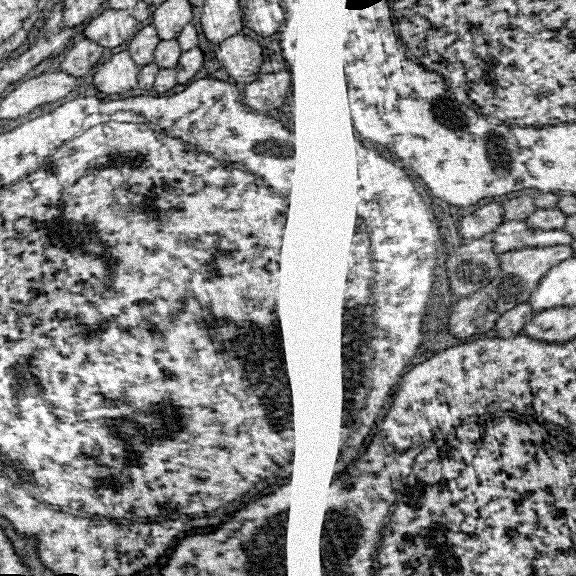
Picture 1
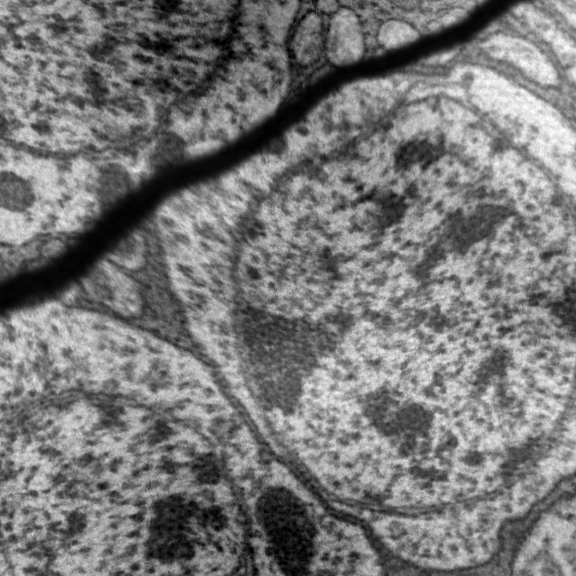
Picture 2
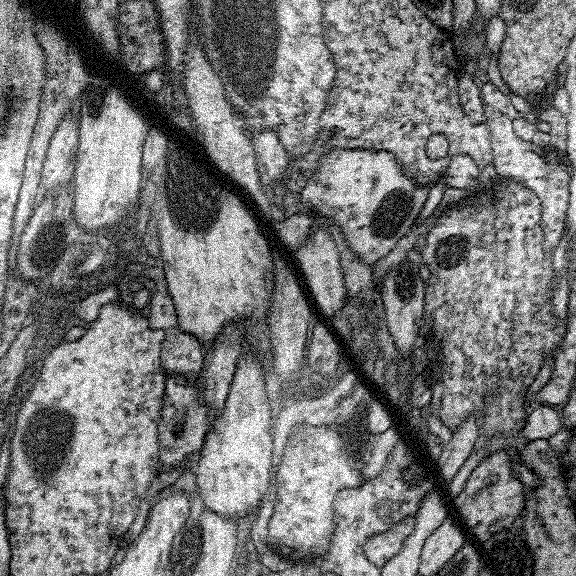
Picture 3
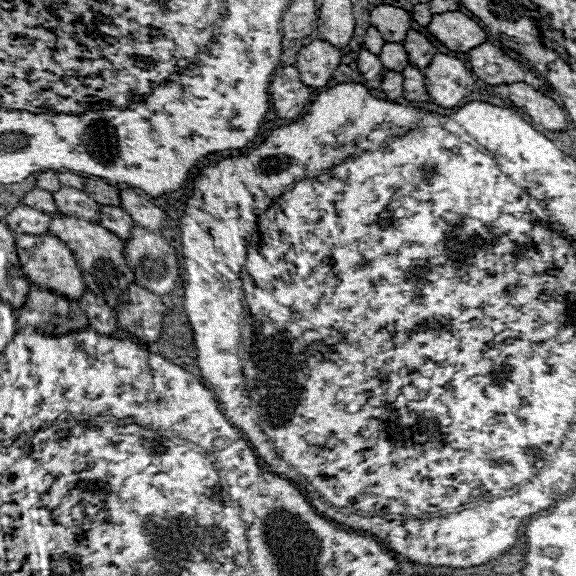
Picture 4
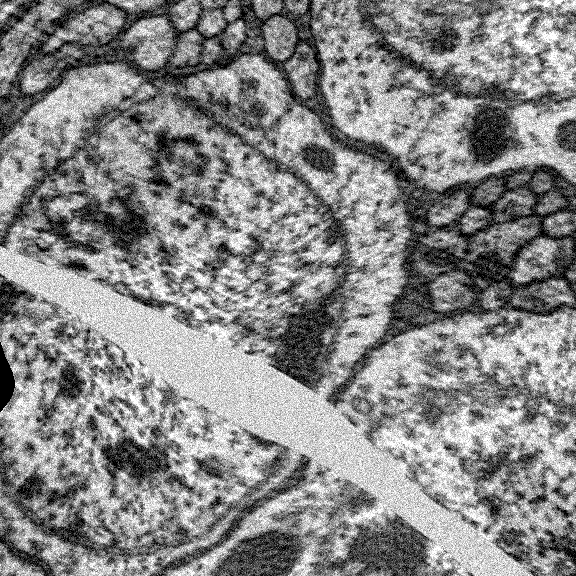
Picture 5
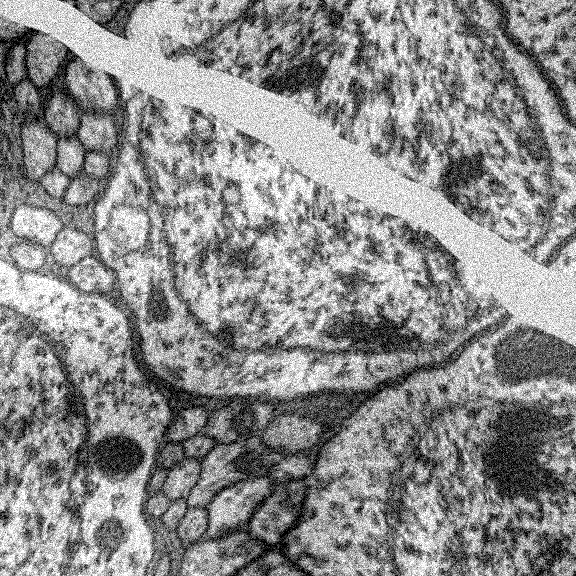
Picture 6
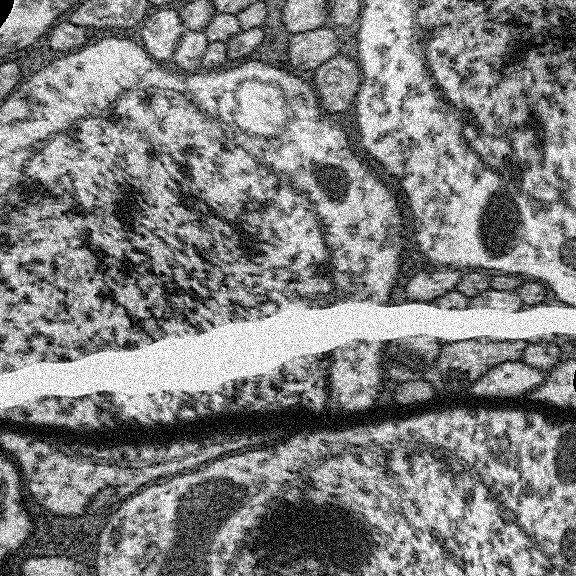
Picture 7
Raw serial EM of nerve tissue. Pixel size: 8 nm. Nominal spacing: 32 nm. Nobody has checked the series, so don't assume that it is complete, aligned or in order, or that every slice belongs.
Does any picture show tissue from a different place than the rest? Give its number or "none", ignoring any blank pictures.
3

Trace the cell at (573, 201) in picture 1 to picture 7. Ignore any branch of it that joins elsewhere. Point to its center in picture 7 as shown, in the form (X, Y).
(531, 293)

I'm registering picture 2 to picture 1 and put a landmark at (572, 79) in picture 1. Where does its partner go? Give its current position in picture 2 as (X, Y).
(8, 91)

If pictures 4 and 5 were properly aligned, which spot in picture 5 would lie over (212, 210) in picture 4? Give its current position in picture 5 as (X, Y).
(380, 206)

